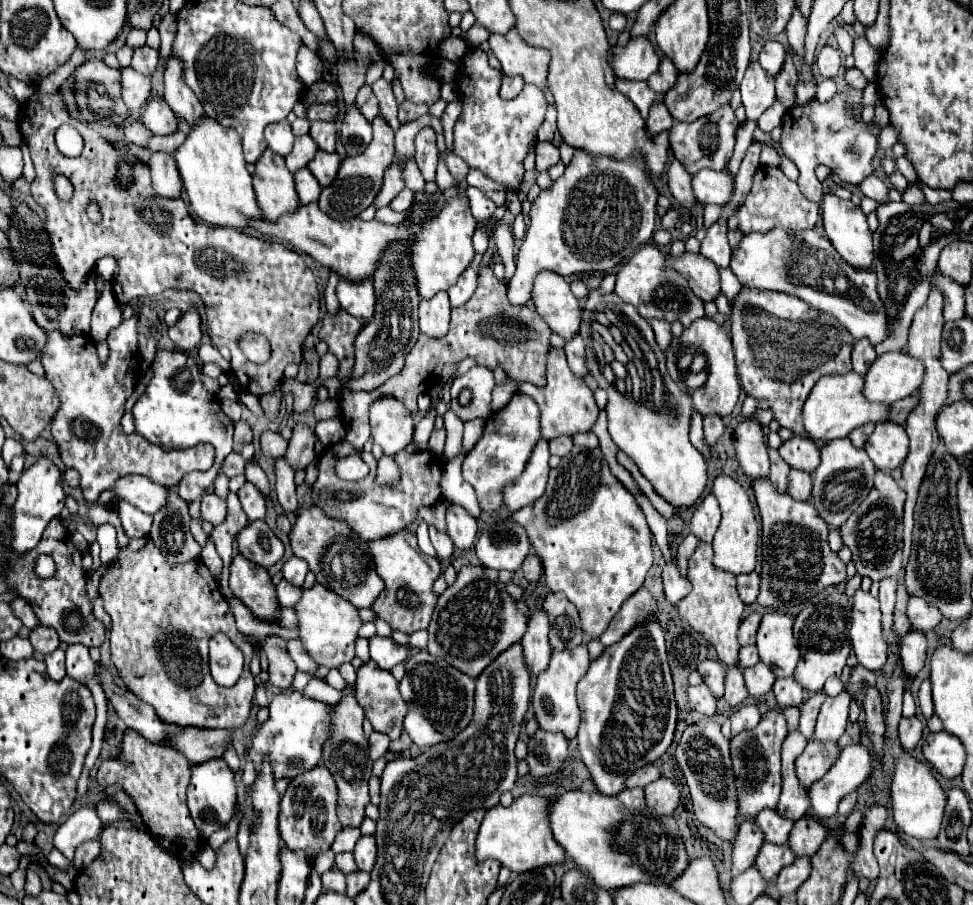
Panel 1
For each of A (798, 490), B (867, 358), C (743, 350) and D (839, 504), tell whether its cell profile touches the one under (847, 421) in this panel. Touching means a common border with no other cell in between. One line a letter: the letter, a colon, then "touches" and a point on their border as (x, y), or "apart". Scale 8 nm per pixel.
A: apart
B: touches (858, 372)
C: touches (809, 393)
D: touches (837, 438)

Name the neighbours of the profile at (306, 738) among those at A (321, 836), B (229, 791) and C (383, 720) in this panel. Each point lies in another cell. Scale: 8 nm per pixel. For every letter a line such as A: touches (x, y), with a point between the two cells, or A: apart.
A: touches (305, 771)
B: apart
C: apart

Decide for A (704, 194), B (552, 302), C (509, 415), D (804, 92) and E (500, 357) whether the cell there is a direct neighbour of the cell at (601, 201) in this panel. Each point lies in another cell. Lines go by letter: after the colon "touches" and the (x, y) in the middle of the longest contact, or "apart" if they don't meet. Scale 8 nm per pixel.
A: apart
B: touches (547, 270)
C: apart
D: apart
E: touches (509, 301)

